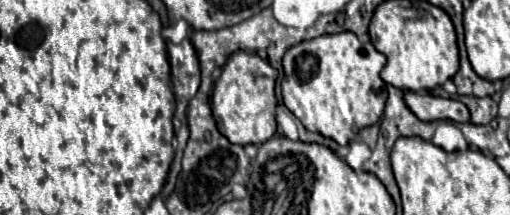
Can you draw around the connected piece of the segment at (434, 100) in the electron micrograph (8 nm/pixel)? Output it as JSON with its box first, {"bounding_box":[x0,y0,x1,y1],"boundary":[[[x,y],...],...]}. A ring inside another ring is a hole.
{"bounding_box":[404,91,470,123],"boundary":[[[404,91],[404,103],[424,123],[446,121],[446,119],[454,121],[454,123],[470,121],[466,105],[456,101],[456,99],[444,99],[444,97],[420,95],[420,93],[412,93],[412,91]]]}

